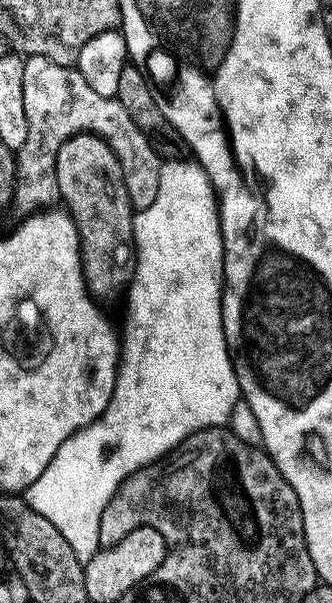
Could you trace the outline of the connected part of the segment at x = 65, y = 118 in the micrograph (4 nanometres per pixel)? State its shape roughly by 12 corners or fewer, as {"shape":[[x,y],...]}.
{"shape":[[24,61],[28,138],[16,197],[60,197],[56,156],[76,133],[118,155],[133,210],[158,199],[162,158],[130,111],[80,70]]}

